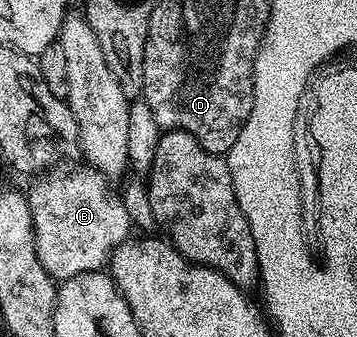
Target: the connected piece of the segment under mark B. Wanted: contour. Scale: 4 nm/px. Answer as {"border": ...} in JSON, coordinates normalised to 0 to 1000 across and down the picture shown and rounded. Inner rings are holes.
{"border":[[[227,496],[207,516],[140,507],[109,522],[106,537],[78,561],[78,593],[90,626],[95,665],[95,706],[101,709],[101,757],[112,780],[123,780],[123,804],[148,822],[154,837],[171,840],[196,822],[272,810],[294,801],[308,783],[311,760],[367,700],[370,665],[359,629],[342,611],[328,582],[308,585],[300,528],[258,499]]]}

